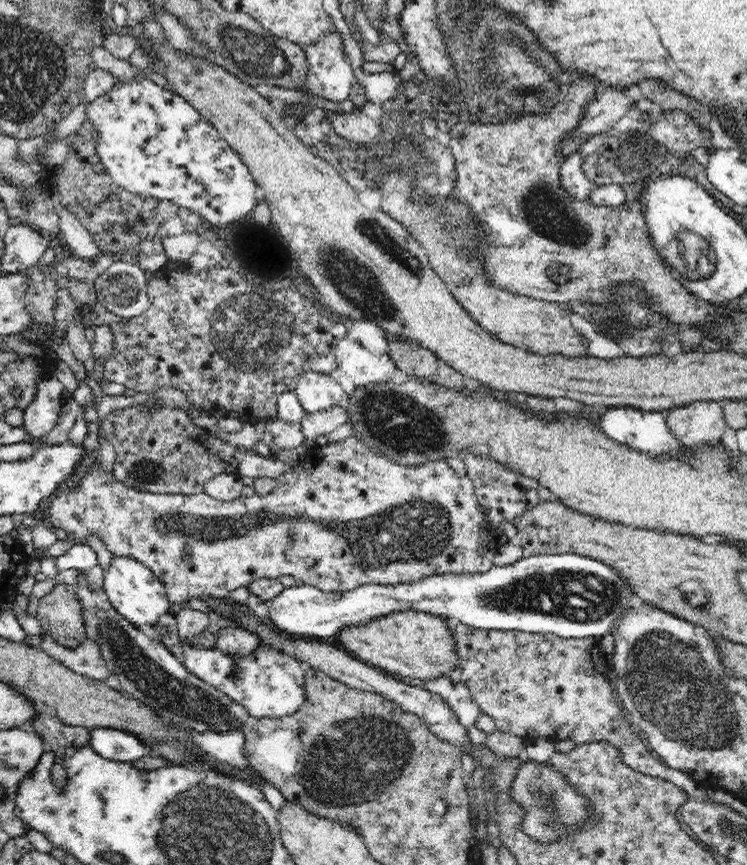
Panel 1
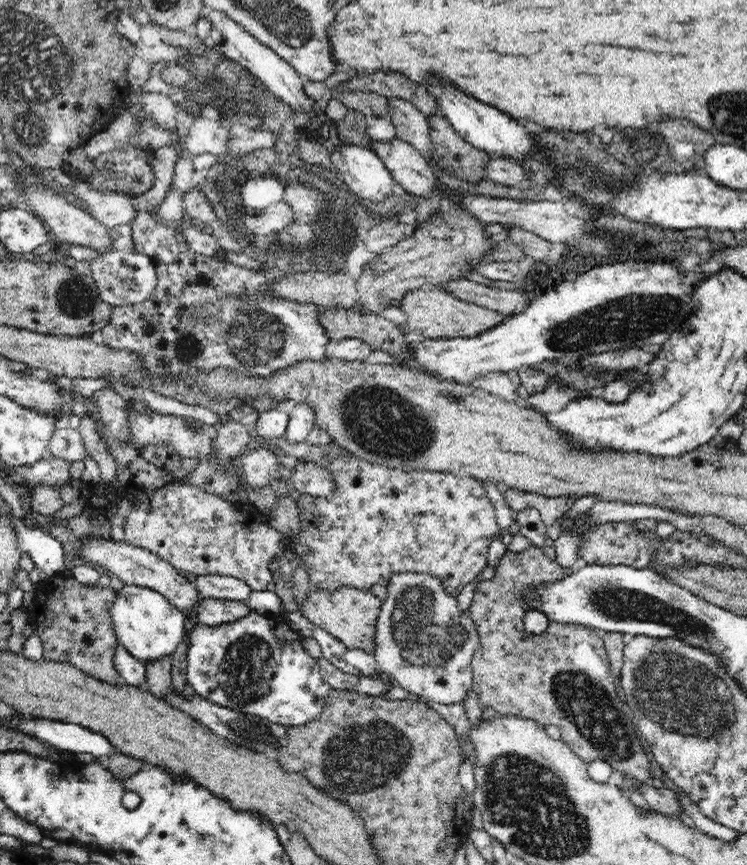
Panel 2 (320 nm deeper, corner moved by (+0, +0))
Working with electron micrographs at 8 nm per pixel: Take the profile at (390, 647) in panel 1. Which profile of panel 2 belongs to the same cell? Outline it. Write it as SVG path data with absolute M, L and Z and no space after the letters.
M313 587L302 600L299 610L310 622L335 636L346 646L360 649L373 656L375 652L375 624L382 608L382 600L372 595L370 590L347 587L336 591Z

